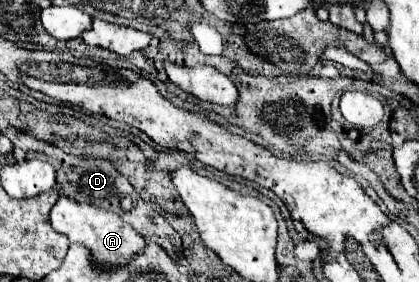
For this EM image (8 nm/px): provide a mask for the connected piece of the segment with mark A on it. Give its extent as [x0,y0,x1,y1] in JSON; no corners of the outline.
[51,196,145,266]

